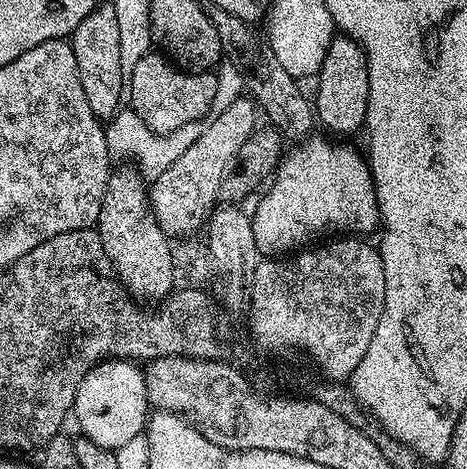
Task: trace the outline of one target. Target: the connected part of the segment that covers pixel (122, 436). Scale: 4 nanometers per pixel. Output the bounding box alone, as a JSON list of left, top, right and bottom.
[72,358,152,452]

